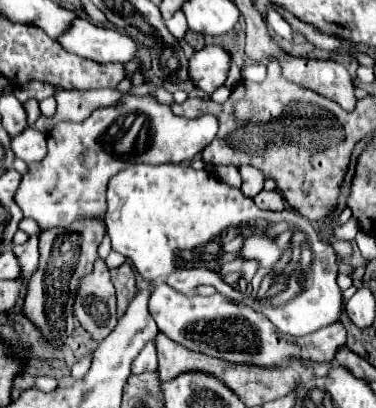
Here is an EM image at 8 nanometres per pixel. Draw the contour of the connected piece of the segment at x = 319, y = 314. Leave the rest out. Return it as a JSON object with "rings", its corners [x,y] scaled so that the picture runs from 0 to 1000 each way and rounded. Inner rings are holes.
{"rings":[[[806,547],[806,566],[822,581],[832,640],[822,650],[822,664],[811,669],[816,679],[806,679],[806,689],[801,689],[801,718],[790,718],[769,738],[763,757],[731,757],[731,787],[726,787],[747,816],[769,816],[769,821],[832,816],[848,801],[902,787],[907,748],[912,748],[907,708],[896,703],[896,630],[891,630],[886,605],[875,596],[864,596],[854,586],[854,576],[822,547]]]}

